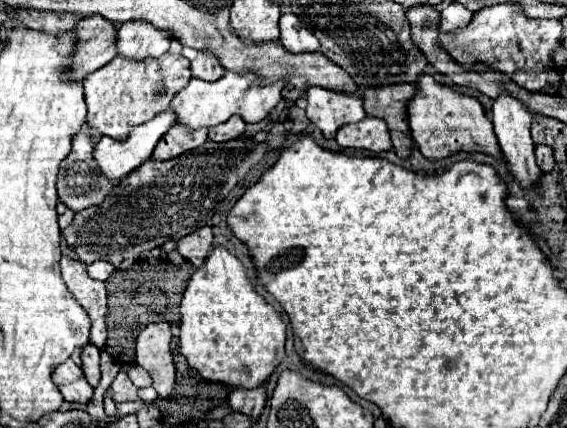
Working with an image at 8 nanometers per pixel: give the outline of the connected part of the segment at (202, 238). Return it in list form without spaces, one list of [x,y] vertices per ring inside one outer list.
[[[202,226],[202,228],[198,228],[198,232],[192,232],[180,240],[176,240],[176,250],[188,262],[192,262],[196,268],[202,266],[210,248],[212,248],[212,228],[210,226]]]

